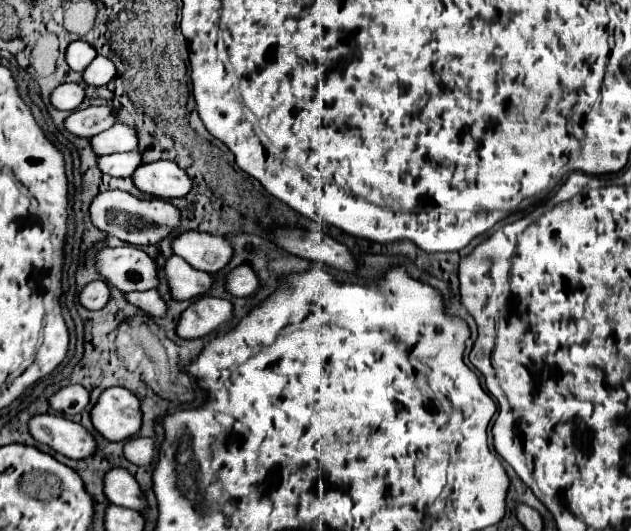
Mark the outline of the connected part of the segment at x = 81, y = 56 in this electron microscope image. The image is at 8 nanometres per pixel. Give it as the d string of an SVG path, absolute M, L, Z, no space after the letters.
M72 41L66 47L66 63L72 71L84 71L84 67L96 57L96 49L86 41Z

